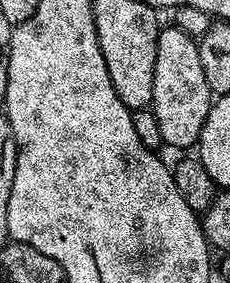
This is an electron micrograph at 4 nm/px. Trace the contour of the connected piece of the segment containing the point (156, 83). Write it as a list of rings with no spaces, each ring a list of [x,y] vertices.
[[[176,25],[163,26],[158,32],[156,41],[156,69],[152,77],[152,110],[156,125],[160,125],[160,137],[163,144],[170,147],[193,148],[204,129],[204,121],[210,112],[212,92],[208,81],[204,81],[204,65],[200,65],[200,49],[195,36],[184,33]]]

